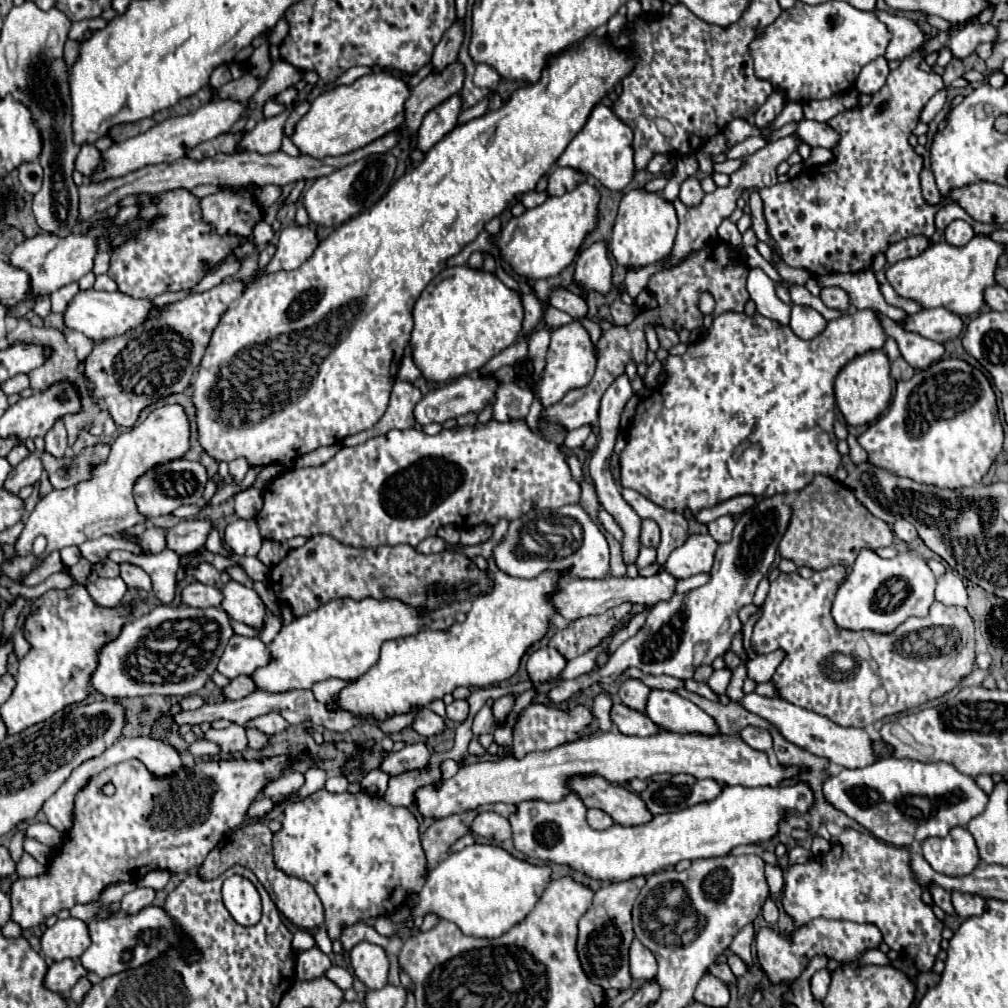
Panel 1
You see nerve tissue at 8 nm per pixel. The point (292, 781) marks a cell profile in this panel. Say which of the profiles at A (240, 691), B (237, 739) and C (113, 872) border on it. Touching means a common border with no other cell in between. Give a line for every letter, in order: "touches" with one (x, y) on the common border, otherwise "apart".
A: apart
B: apart
C: touches (271, 782)

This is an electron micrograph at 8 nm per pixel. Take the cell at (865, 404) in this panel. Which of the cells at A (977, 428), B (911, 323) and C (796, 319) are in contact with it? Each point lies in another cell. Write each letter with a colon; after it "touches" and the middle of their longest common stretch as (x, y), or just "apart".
A: touches (887, 407)
B: apart
C: apart

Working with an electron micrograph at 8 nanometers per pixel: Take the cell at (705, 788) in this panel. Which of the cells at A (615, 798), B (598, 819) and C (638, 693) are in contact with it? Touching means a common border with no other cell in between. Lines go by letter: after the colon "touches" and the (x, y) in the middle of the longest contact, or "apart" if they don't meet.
A: touches (646, 804)
B: apart
C: apart

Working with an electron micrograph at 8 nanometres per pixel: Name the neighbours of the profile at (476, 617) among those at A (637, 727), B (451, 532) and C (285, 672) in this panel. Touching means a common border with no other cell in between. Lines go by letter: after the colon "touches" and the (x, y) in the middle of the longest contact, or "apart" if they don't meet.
A: apart
B: apart
C: touches (380, 652)

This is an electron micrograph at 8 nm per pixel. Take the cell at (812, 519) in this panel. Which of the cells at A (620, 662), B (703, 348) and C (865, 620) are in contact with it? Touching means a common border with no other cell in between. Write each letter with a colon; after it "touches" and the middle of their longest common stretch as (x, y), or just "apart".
A: touches (786, 528)
B: touches (811, 481)
C: touches (859, 553)

